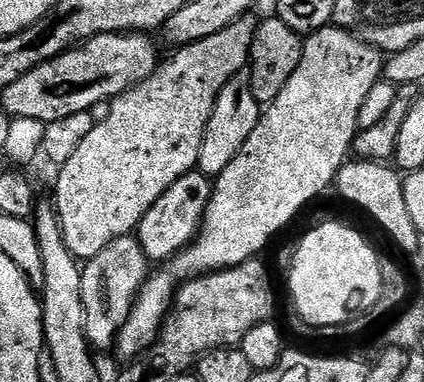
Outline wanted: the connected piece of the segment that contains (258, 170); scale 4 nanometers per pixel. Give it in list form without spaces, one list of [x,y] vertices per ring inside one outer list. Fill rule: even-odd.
[[[329,25],[322,28],[320,31],[314,31],[311,35],[304,39],[304,48],[302,49],[302,57],[298,61],[298,69],[294,69],[294,73],[290,73],[290,81],[286,81],[286,86],[283,87],[282,93],[278,93],[278,97],[274,97],[274,101],[267,104],[261,110],[260,120],[254,129],[254,133],[250,133],[250,137],[246,137],[246,145],[242,145],[242,149],[238,153],[238,157],[234,157],[234,161],[230,161],[230,165],[226,165],[226,169],[222,169],[222,173],[215,176],[212,183],[212,196],[206,205],[204,213],[204,220],[200,223],[200,229],[196,232],[195,239],[188,244],[184,250],[179,251],[178,254],[173,255],[171,259],[167,260],[163,265],[151,272],[145,278],[144,282],[140,284],[135,296],[134,302],[131,304],[130,310],[127,312],[124,324],[120,326],[120,331],[117,333],[114,340],[114,351],[124,358],[124,361],[131,361],[136,358],[140,352],[145,351],[152,346],[156,340],[156,334],[160,331],[161,325],[164,324],[164,319],[168,315],[168,308],[171,307],[173,298],[176,293],[176,288],[181,283],[187,283],[189,279],[196,278],[197,275],[208,275],[212,271],[223,271],[225,267],[233,267],[247,259],[255,259],[261,254],[260,250],[307,205],[311,199],[316,199],[324,190],[331,188],[336,181],[336,174],[339,173],[341,167],[344,166],[346,160],[349,158],[352,151],[352,143],[356,140],[356,132],[358,130],[358,109],[362,109],[362,101],[366,101],[366,93],[370,93],[370,89],[374,89],[374,85],[381,82],[382,79],[382,55],[375,47],[370,47],[358,37],[354,37],[348,31],[342,30],[341,27]]]

